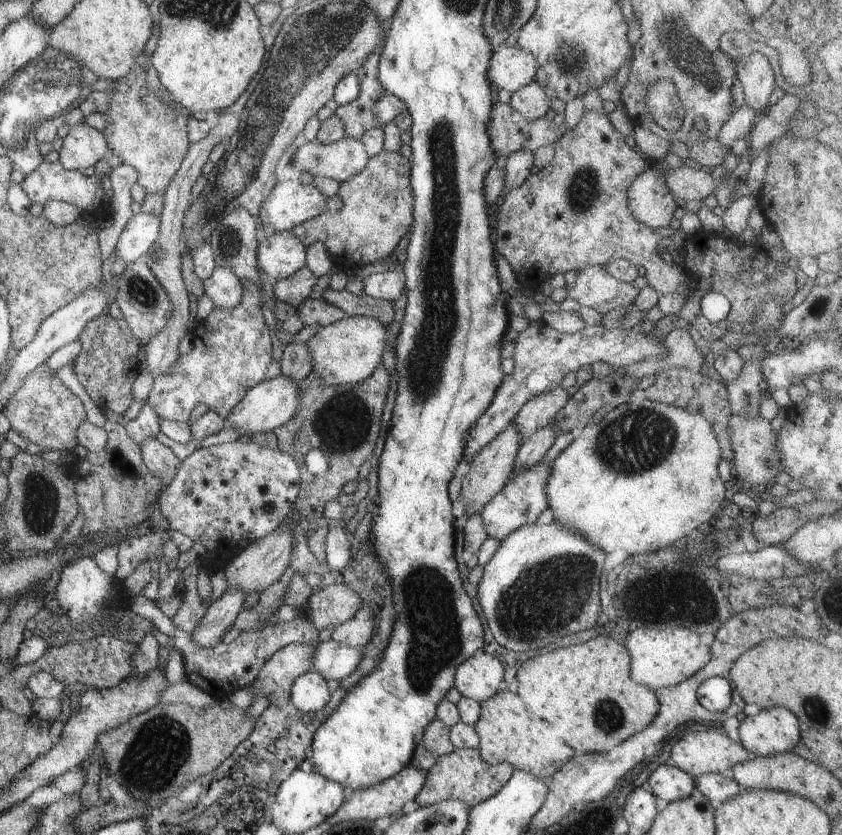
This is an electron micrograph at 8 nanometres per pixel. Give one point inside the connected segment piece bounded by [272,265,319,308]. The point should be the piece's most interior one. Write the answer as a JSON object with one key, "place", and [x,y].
{"place":[294,289]}

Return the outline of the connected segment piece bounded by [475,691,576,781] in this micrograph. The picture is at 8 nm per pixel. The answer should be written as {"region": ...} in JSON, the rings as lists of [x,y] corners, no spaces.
{"region":[[[498,691],[492,698],[481,702],[481,715],[475,724],[479,736],[479,755],[490,765],[510,763],[515,770],[526,771],[543,781],[550,780],[562,765],[576,756],[570,746],[566,746],[552,726],[538,716],[522,702],[522,699],[510,691]]]}

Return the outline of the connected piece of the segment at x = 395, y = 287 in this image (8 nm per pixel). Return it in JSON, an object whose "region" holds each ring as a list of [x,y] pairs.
{"region":[[[395,270],[373,274],[365,279],[363,294],[375,299],[396,302],[405,290],[405,274]]]}

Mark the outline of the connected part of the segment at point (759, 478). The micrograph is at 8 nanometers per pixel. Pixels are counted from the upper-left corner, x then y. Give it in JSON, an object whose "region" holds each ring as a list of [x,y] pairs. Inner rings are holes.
{"region":[[[731,413],[729,431],[730,446],[734,453],[732,467],[736,469],[736,476],[752,486],[753,493],[760,492],[764,487],[771,488],[775,484],[774,477],[783,471],[783,462],[775,448],[777,433],[772,431],[770,421],[761,415],[748,418]]]}

